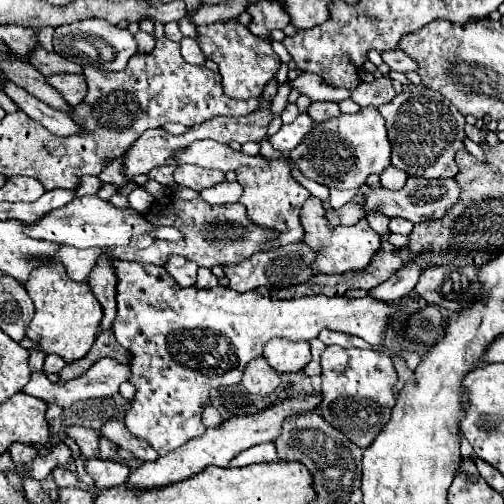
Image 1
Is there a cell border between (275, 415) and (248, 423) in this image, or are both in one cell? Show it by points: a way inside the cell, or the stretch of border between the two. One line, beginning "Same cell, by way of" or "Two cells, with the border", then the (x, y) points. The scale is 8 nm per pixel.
Same cell, by way of (261, 425)

